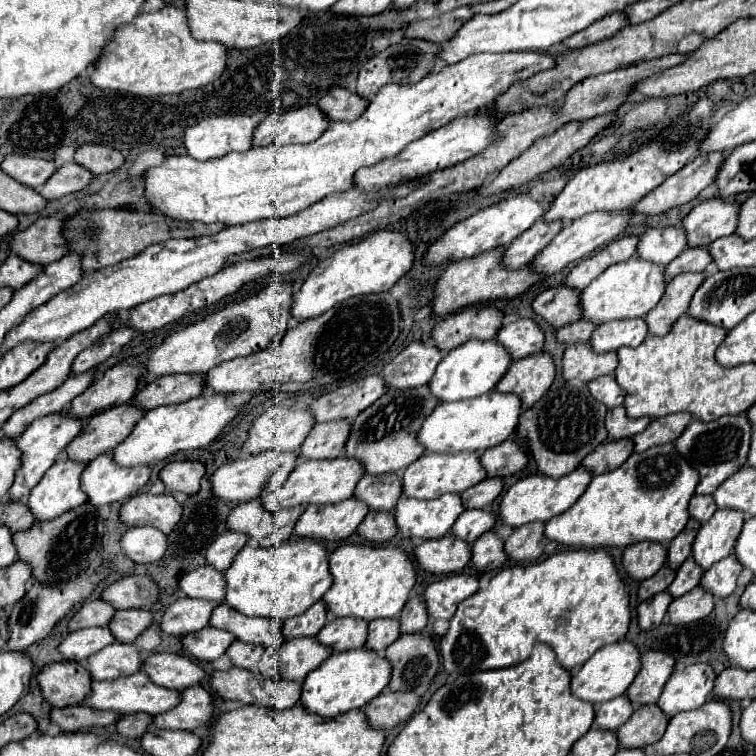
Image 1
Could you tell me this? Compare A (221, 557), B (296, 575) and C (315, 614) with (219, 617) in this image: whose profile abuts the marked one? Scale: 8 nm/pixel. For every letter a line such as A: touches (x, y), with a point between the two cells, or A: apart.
A: apart
B: touches (250, 615)
C: touches (282, 631)

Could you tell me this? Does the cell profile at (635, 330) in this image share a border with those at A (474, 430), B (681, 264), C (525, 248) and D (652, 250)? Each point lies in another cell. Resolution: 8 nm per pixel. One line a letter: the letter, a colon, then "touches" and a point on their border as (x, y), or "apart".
A: apart
B: apart
C: apart
D: apart

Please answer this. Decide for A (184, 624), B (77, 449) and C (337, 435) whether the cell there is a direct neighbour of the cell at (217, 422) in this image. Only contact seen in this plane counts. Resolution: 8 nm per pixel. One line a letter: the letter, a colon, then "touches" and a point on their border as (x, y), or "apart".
A: apart
B: touches (131, 431)
C: apart

